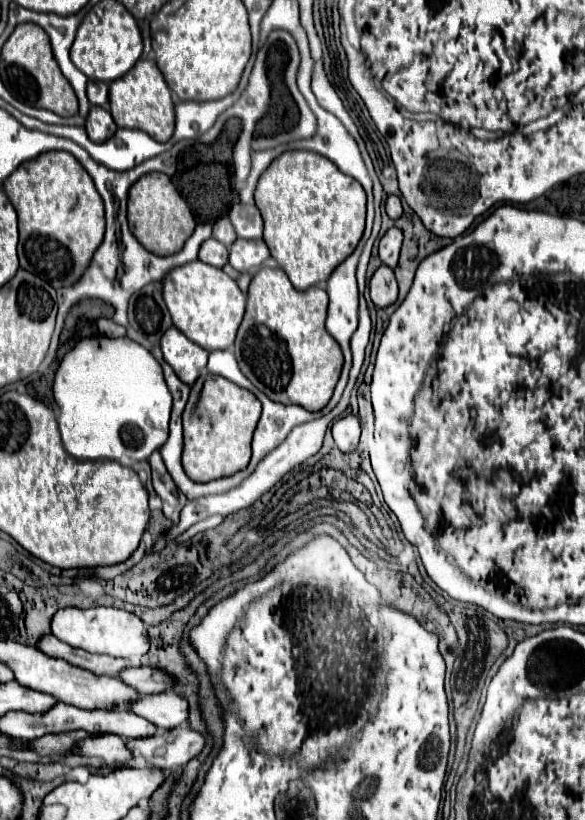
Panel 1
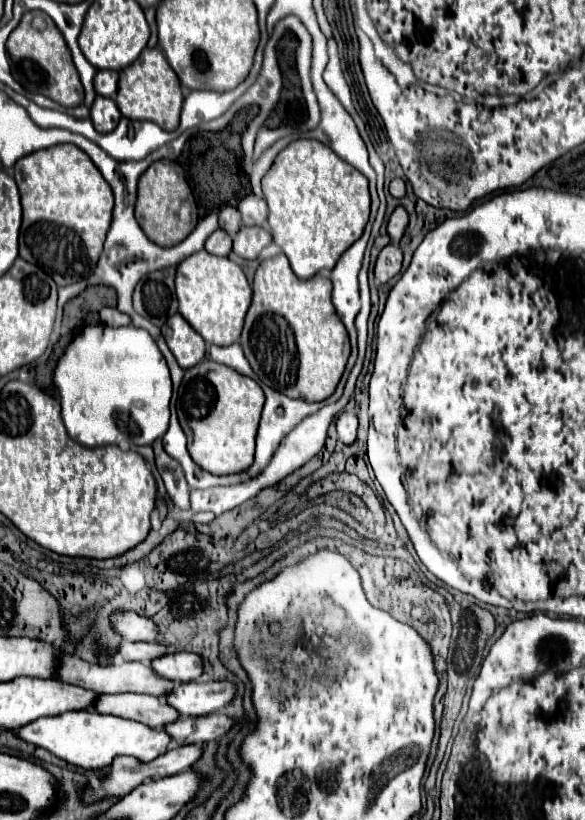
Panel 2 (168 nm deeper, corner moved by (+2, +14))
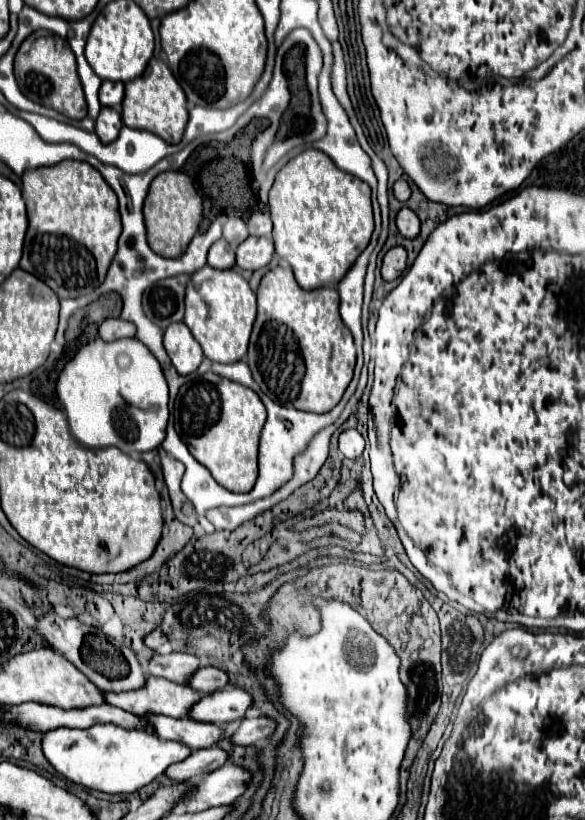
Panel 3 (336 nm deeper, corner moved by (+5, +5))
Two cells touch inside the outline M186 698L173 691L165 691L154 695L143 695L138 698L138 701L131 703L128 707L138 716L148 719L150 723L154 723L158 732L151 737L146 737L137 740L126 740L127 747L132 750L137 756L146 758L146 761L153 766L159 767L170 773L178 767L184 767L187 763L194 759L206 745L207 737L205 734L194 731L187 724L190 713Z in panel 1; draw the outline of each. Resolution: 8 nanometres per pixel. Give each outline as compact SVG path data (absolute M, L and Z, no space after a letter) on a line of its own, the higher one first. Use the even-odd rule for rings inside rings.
M173 690L140 696L128 709L154 723L158 731L165 731L187 723L190 713L188 705L186 698Z
M187 723L158 731L151 737L126 740L127 747L136 756L146 758L149 764L168 773L194 759L204 749L206 742L205 734L194 731Z

